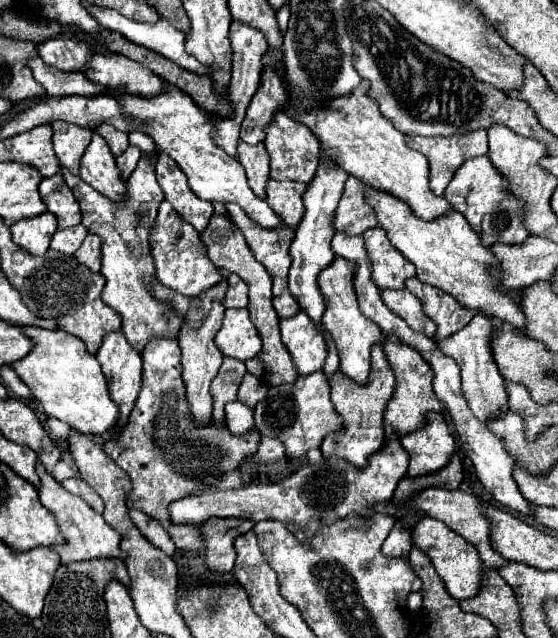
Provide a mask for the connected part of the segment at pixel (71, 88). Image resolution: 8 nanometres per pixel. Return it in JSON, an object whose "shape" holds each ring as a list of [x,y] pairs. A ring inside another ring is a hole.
{"shape":[[[38,56],[28,62],[34,72],[34,78],[44,86],[46,96],[64,98],[64,96],[96,96],[106,94],[106,88],[86,80],[82,72],[60,72],[48,64],[44,64]]]}

